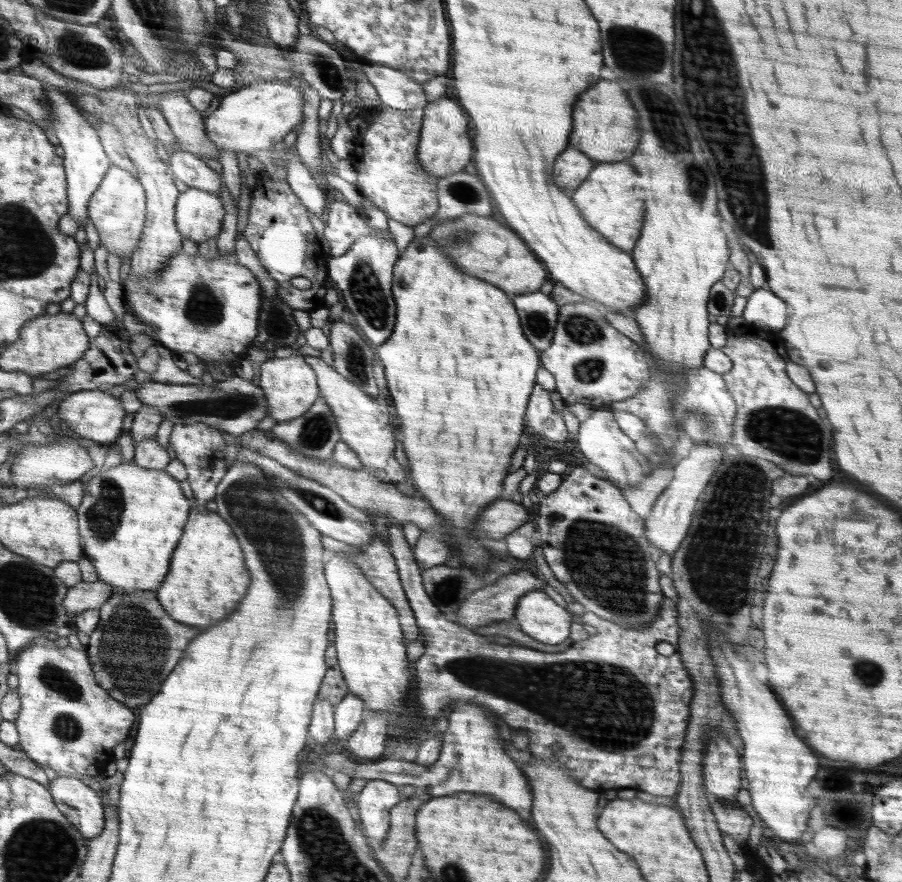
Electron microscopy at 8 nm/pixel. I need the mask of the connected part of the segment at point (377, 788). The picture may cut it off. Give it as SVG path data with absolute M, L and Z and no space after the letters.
M369 780L360 791L358 801L356 802L356 814L361 820L362 837L365 841L384 842L391 830L391 809L398 806L401 801L398 798L397 786L385 780Z

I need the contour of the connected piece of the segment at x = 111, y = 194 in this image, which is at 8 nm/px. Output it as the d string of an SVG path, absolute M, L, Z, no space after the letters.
M112 164L107 175L104 176L103 183L99 185L98 191L88 203L89 218L99 234L102 246L108 253L117 255L120 259L131 259L146 226L146 206L146 190L143 189L139 178L127 172L127 169Z

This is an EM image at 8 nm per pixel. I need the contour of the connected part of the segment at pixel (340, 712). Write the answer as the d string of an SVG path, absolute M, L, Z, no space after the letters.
M348 694L342 702L335 705L334 741L348 739L355 733L366 709L365 702L355 694Z

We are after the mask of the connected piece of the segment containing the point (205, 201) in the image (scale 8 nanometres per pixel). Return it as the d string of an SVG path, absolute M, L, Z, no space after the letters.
M189 187L179 194L175 204L177 231L182 238L199 244L209 238L217 238L222 230L224 208L220 196L204 189Z

